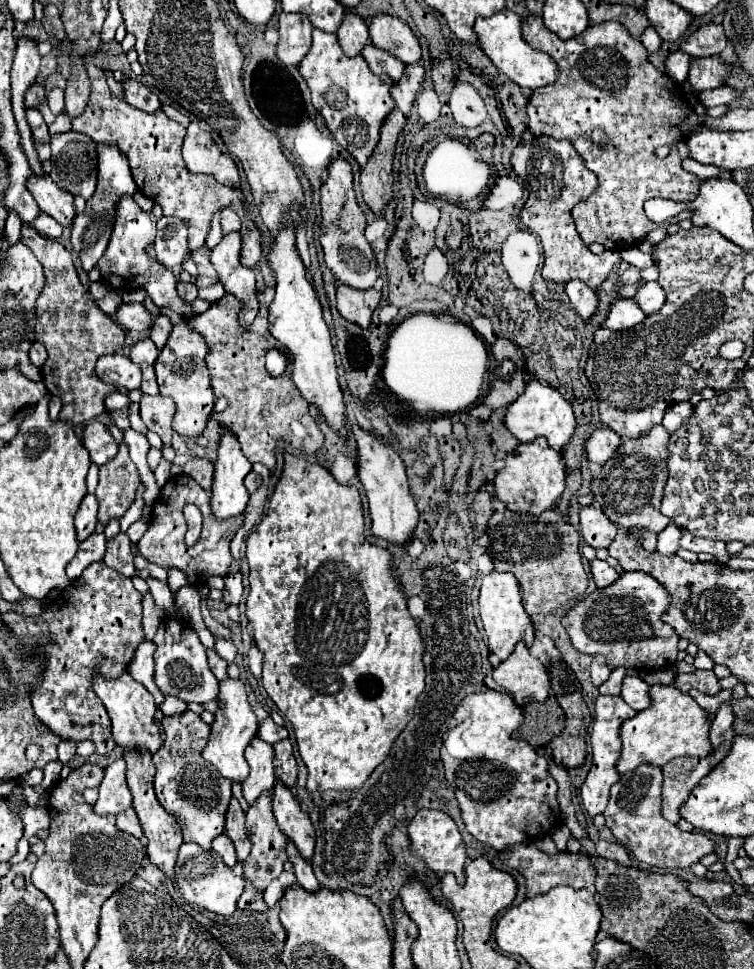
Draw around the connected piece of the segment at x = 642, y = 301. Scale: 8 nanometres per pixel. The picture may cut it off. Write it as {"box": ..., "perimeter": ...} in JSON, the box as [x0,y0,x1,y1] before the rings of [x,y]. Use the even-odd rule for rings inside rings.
{"box":[636,282,666,316],"perimeter":[[[646,282],[646,284],[638,290],[638,294],[636,294],[638,306],[640,306],[648,316],[650,316],[650,314],[656,314],[656,310],[662,308],[664,300],[666,300],[666,294],[664,294],[664,290],[658,286],[658,282]]]}

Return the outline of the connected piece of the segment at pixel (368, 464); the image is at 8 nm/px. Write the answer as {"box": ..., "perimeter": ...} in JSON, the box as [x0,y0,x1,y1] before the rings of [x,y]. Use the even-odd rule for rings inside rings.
{"box":[352,426,420,546],"perimeter":[[[352,426],[356,444],[358,444],[358,478],[366,490],[372,518],[372,534],[384,538],[394,546],[406,546],[414,536],[414,530],[420,520],[416,500],[408,488],[406,468],[400,456],[380,438],[364,432],[360,426]]]}

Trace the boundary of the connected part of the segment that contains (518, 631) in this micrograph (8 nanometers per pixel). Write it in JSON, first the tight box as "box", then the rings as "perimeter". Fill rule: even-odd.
{"box":[480,570,534,660],"perimeter":[[[492,570],[490,574],[482,576],[480,618],[482,618],[482,624],[484,624],[488,648],[498,660],[506,660],[506,656],[512,654],[516,642],[520,642],[520,640],[526,642],[528,648],[534,644],[532,620],[530,620],[530,616],[526,614],[526,610],[524,610],[524,606],[520,602],[520,582],[510,572]]]}

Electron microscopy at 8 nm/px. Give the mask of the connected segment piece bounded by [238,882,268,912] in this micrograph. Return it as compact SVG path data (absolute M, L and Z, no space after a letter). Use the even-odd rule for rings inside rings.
M246 882L244 892L238 900L238 908L248 908L248 910L268 910L266 902L264 902L264 892L262 894L254 894L254 890L250 890L250 882Z

